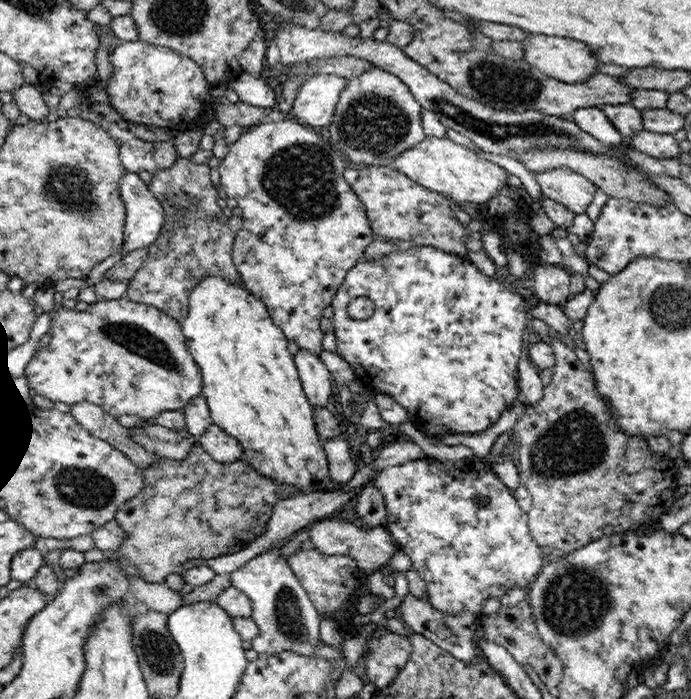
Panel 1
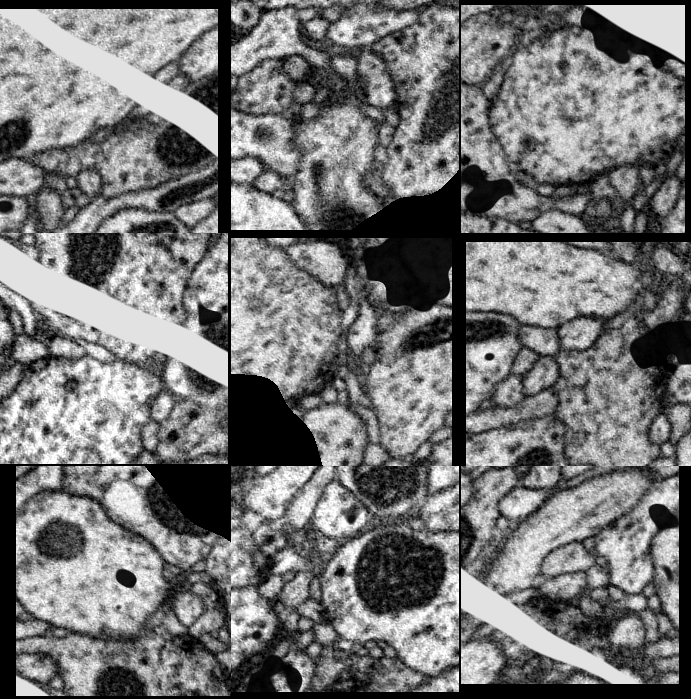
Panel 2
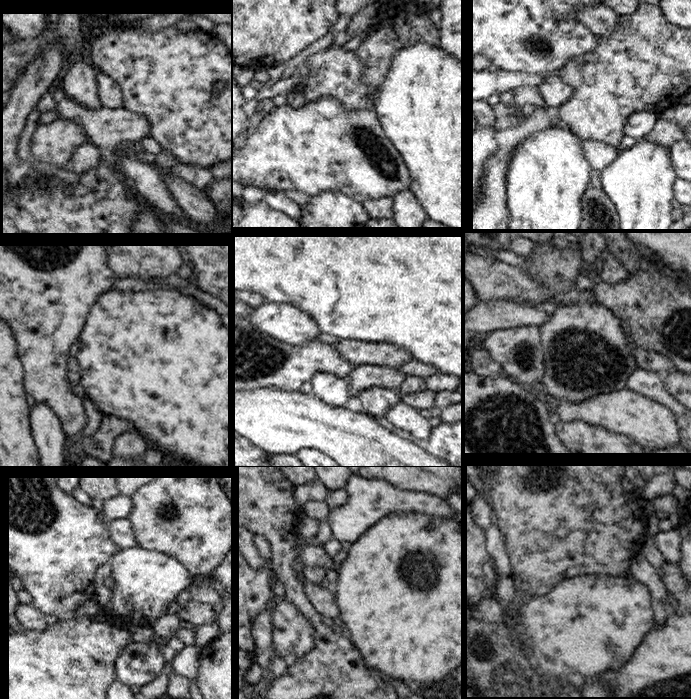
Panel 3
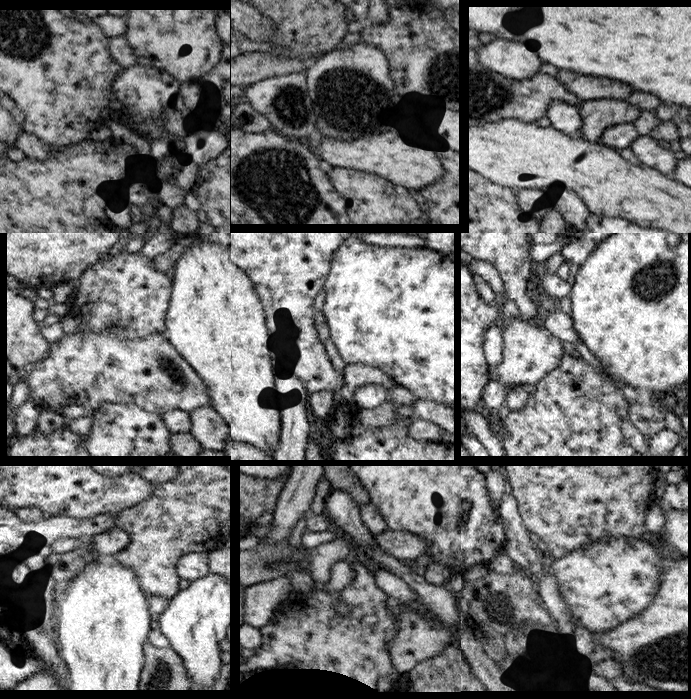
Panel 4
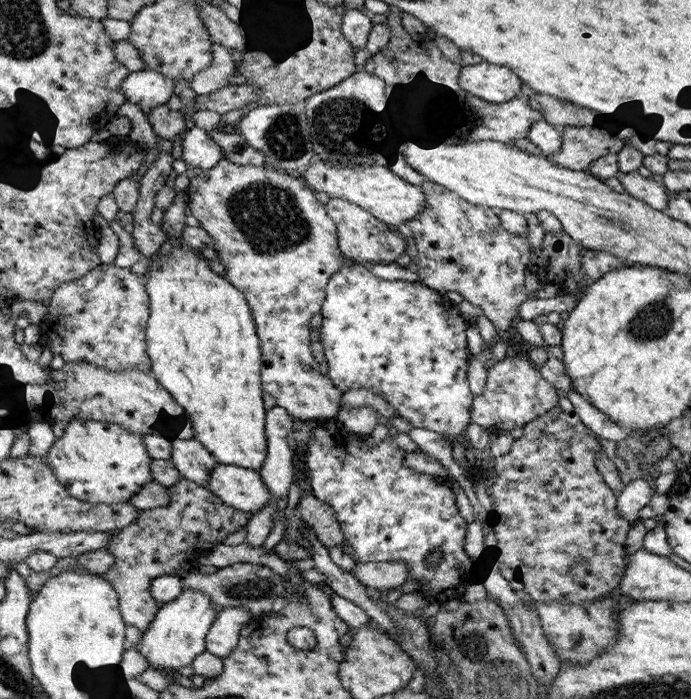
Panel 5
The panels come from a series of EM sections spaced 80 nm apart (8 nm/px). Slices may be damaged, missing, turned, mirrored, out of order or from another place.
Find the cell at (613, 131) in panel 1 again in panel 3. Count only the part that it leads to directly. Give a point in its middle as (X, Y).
(335, 391)

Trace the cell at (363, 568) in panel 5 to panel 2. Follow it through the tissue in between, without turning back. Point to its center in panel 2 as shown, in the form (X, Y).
(276, 34)

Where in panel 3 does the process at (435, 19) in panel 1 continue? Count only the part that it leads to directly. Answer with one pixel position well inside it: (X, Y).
(657, 309)

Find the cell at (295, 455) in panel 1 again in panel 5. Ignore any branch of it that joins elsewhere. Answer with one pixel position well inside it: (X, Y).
(205, 349)

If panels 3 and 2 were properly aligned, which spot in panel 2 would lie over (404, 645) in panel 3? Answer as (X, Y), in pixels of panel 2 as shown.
(112, 590)

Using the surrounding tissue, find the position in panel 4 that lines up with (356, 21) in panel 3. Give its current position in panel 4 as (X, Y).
(140, 237)

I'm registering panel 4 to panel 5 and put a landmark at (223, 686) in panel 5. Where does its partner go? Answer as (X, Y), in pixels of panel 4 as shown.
(263, 660)

